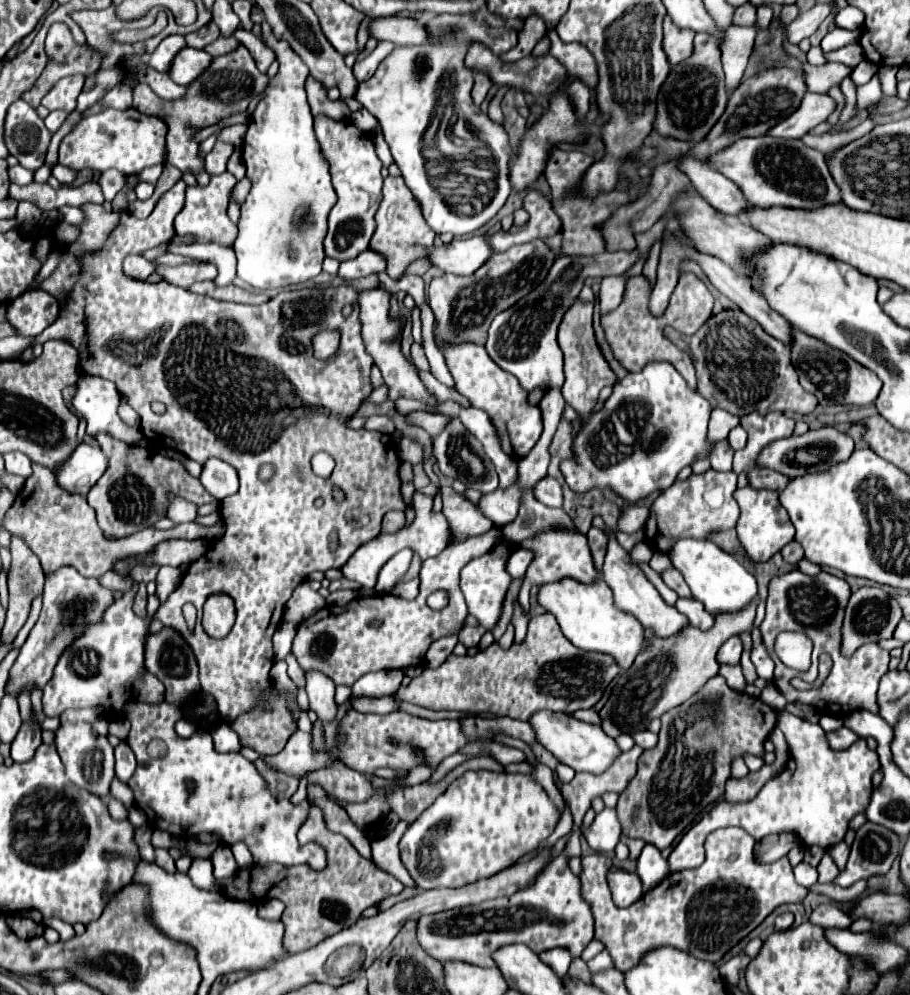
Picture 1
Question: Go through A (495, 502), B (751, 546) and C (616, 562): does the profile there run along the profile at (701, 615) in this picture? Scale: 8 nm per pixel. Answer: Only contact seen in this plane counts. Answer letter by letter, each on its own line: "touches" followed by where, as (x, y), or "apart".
A: apart
B: apart
C: touches (682, 614)

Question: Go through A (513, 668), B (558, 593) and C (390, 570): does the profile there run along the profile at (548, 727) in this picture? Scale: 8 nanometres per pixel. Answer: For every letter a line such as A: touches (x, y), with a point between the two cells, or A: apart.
A: touches (552, 711)
B: apart
C: apart

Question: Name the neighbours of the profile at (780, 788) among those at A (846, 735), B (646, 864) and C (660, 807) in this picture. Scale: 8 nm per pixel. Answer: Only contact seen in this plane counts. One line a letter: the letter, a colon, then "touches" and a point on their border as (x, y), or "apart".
A: touches (839, 749)
B: touches (668, 866)
C: touches (701, 815)

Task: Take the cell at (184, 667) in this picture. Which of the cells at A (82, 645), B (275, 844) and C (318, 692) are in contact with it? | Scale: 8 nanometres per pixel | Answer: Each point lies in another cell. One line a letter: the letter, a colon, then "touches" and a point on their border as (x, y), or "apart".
A: touches (143, 655)
B: touches (170, 703)
C: apart

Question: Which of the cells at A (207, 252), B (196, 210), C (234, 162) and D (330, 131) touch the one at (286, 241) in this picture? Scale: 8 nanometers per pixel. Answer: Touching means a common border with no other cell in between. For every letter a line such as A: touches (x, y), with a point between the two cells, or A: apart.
A: touches (236, 262)
B: touches (237, 234)
C: touches (243, 160)
D: touches (331, 182)

